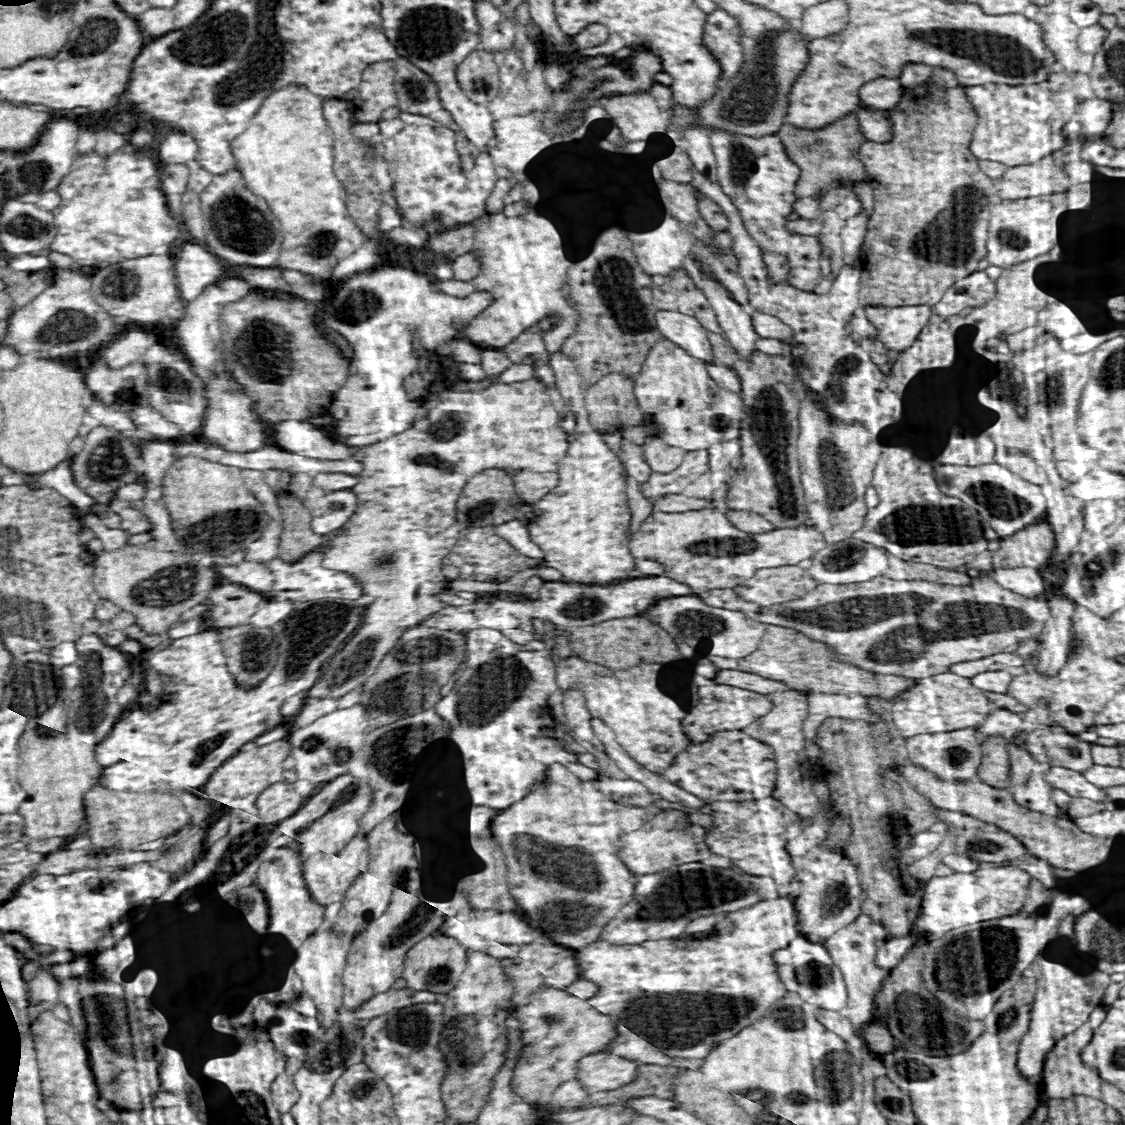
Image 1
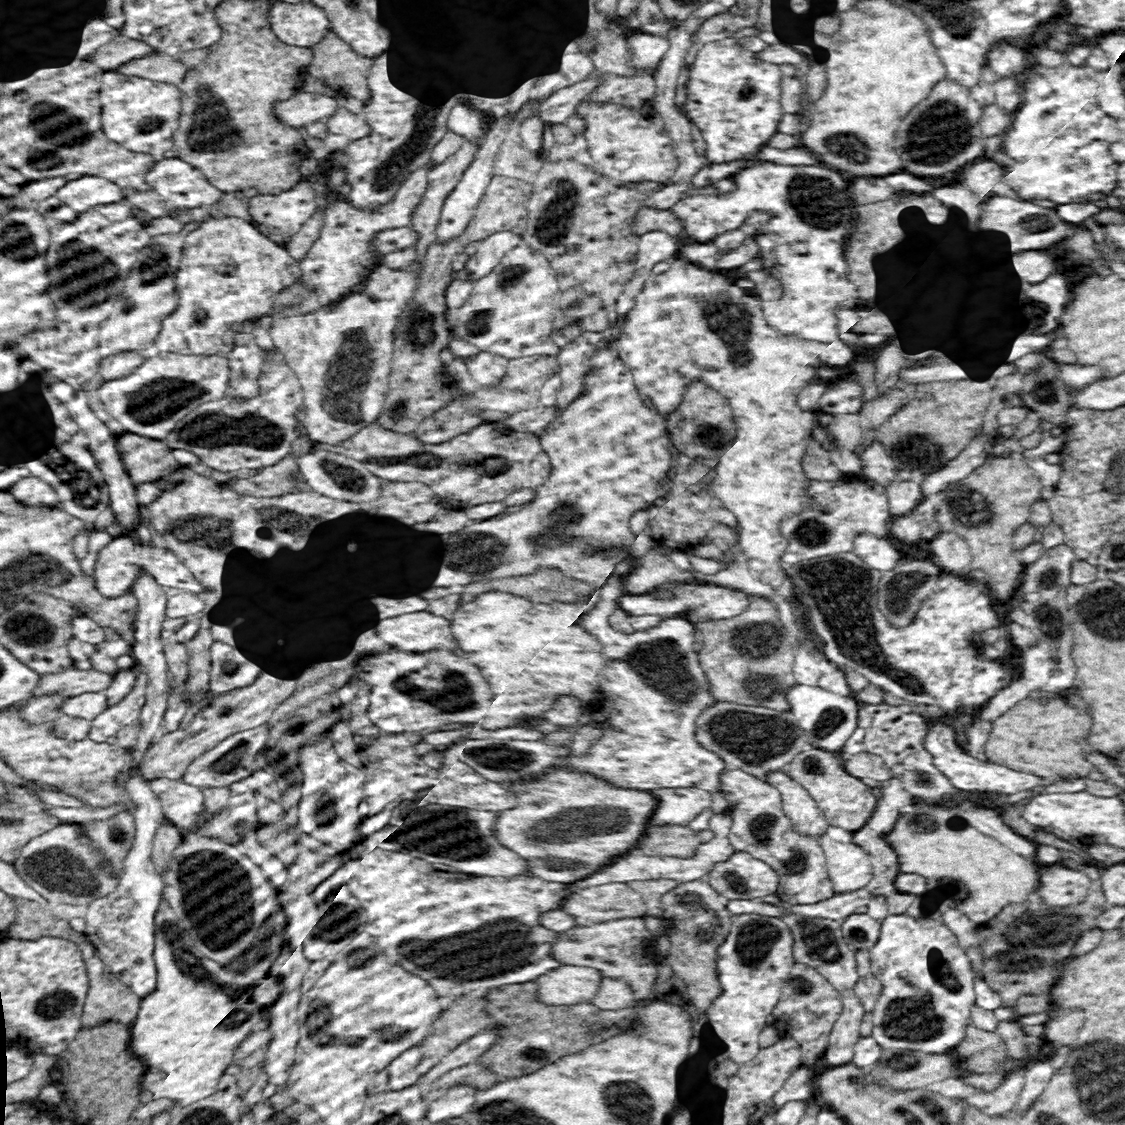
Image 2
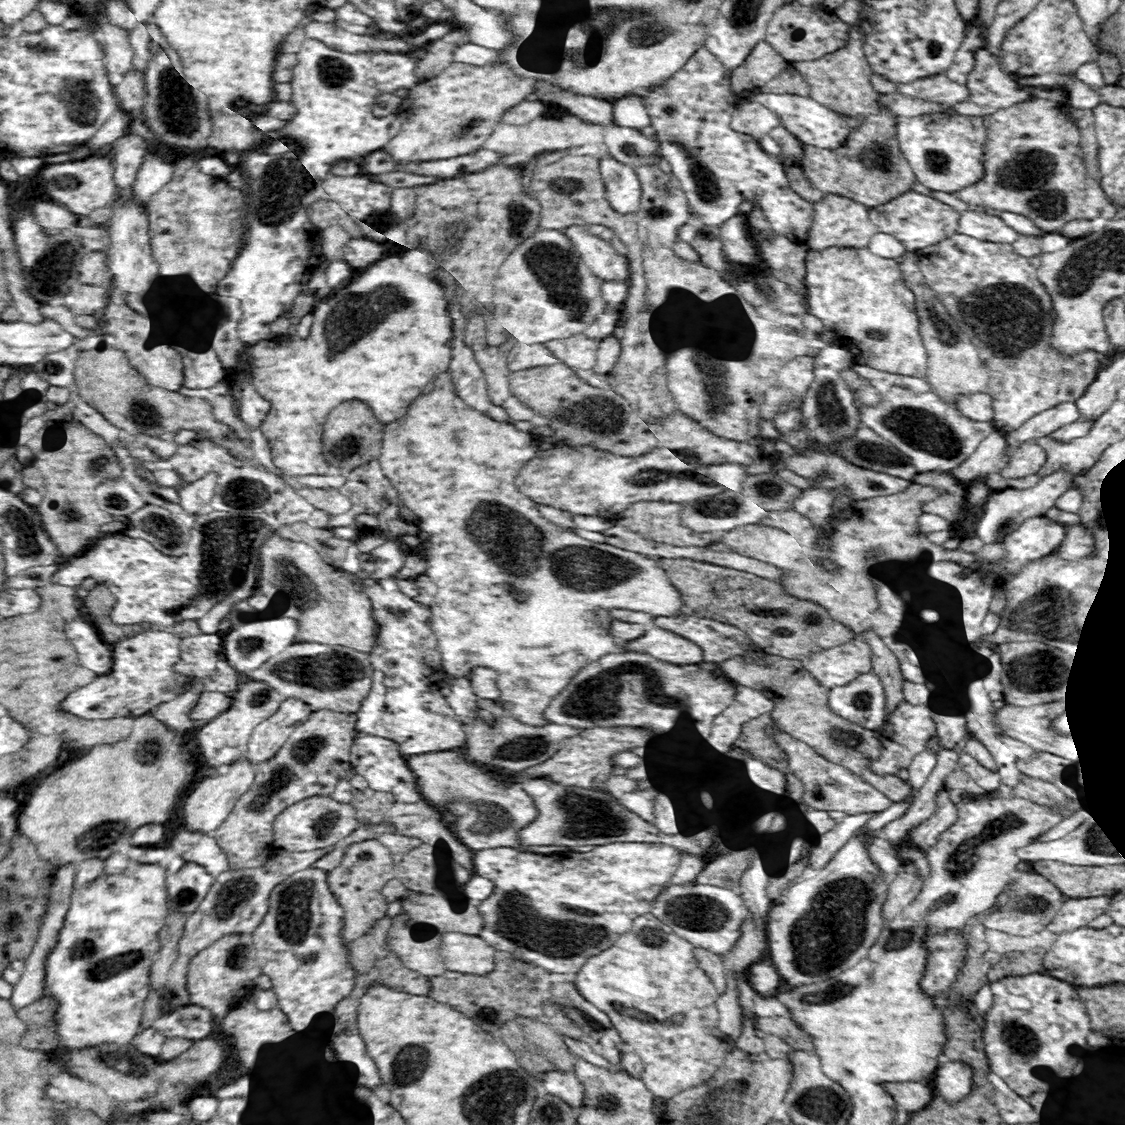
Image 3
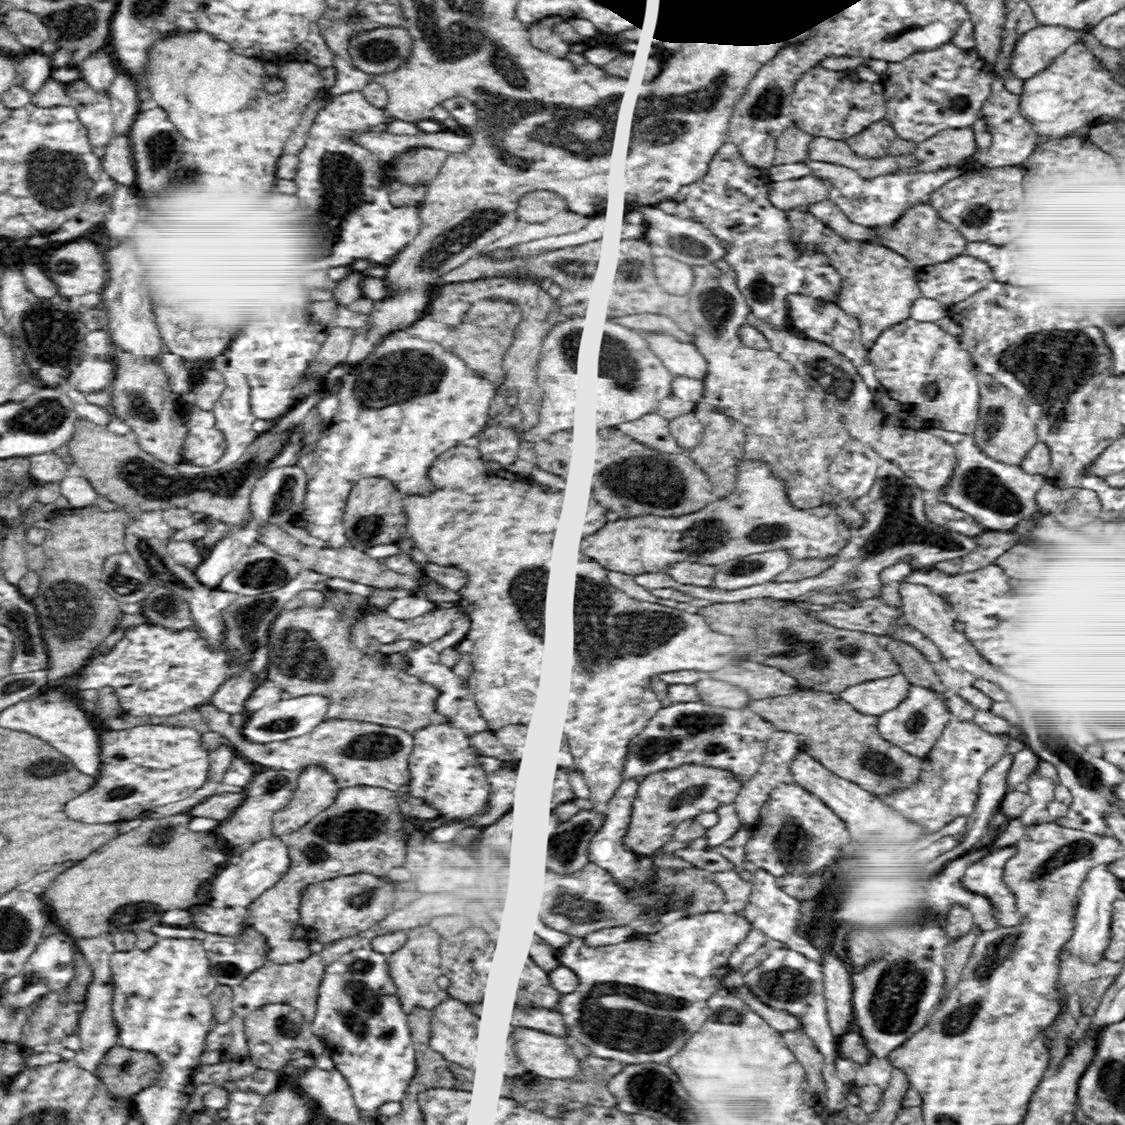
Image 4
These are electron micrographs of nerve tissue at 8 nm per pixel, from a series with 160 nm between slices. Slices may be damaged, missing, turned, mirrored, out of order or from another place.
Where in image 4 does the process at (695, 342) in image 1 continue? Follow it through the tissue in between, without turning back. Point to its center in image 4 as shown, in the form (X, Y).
(684, 359)

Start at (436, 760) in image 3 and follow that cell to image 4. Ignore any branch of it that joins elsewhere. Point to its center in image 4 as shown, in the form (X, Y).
(592, 899)

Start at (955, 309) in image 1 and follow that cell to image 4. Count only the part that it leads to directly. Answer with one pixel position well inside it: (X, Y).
(955, 281)

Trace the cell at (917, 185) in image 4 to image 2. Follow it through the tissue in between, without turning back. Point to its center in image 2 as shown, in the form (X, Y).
(303, 108)

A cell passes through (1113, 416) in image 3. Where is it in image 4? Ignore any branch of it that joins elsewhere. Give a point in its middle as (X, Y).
(1036, 342)

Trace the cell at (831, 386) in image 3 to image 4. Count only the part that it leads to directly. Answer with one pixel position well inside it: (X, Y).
(896, 527)

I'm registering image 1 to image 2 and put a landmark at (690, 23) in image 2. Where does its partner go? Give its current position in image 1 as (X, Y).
(462, 105)

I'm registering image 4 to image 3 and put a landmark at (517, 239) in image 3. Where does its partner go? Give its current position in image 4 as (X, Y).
(554, 330)

